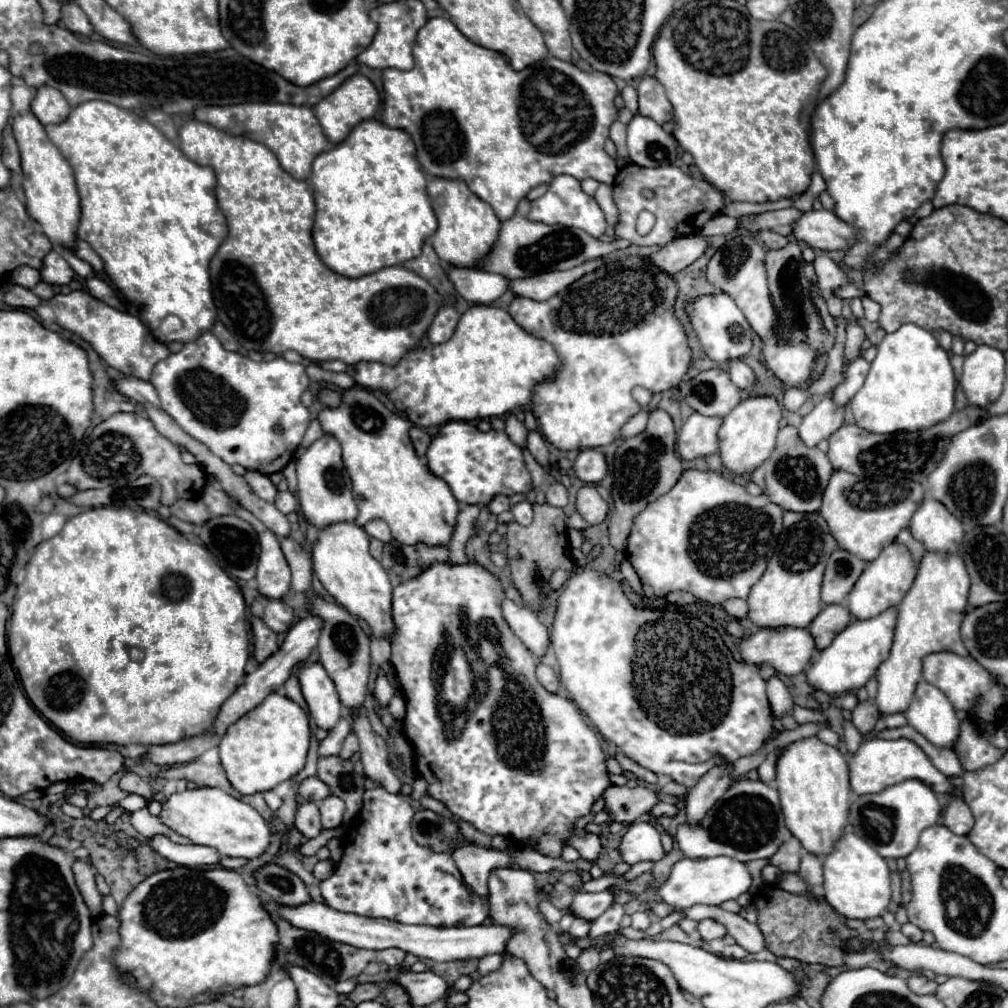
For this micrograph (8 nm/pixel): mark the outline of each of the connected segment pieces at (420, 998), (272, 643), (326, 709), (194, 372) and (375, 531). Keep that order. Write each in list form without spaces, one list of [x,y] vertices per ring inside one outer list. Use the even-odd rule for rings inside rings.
[[[403,972],[397,982],[407,990],[413,1006],[429,1006],[449,990],[449,984],[435,972]]]
[[[253,616],[251,618],[251,630],[253,630],[253,654],[255,660],[261,664],[265,662],[273,652],[277,652],[279,644],[277,644],[277,634],[273,630],[269,630],[261,618]]]
[[[311,664],[299,672],[299,682],[309,706],[311,718],[319,728],[331,730],[343,712],[333,680],[329,680],[321,664]]]
[[[203,332],[197,340],[187,342],[181,352],[161,360],[153,370],[151,384],[161,398],[163,410],[187,434],[209,446],[209,450],[227,464],[241,464],[247,470],[257,470],[267,476],[281,472],[287,466],[311,422],[309,410],[299,400],[303,390],[309,386],[303,364],[291,364],[285,358],[255,362],[247,356],[241,356],[239,352],[225,350],[211,332]],[[277,426],[281,432],[275,430]]]
[[[371,520],[365,524],[365,532],[371,536],[371,538],[377,538],[381,542],[391,542],[391,532],[389,532],[389,526],[383,522],[383,520]]]

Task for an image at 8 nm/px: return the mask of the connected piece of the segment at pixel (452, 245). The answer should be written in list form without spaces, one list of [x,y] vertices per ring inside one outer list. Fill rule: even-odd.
[[[427,174],[427,192],[439,220],[439,228],[431,236],[431,244],[437,256],[447,264],[457,264],[459,268],[465,268],[465,264],[473,264],[477,256],[485,256],[485,248],[489,248],[489,244],[497,240],[497,228],[501,228],[501,222],[495,216],[493,208],[479,196],[475,196],[467,188],[465,180],[459,178],[453,180]]]

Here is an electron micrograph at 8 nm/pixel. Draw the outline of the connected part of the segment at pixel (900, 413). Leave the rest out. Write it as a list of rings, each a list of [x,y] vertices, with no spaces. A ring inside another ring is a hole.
[[[903,324],[897,332],[885,334],[869,376],[849,406],[857,426],[877,434],[917,432],[947,420],[955,410],[955,378],[949,354],[929,330]]]

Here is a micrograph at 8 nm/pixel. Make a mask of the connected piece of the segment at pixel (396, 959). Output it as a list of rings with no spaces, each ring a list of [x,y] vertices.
[[[387,948],[387,950],[381,950],[379,954],[381,954],[381,962],[385,966],[389,966],[389,968],[399,966],[403,962],[403,958],[405,958],[405,952],[401,952],[399,948]]]

